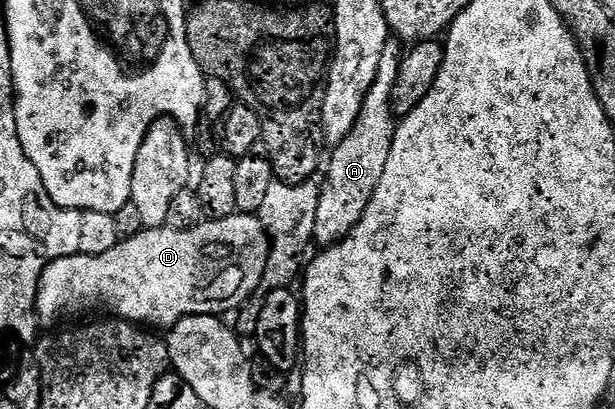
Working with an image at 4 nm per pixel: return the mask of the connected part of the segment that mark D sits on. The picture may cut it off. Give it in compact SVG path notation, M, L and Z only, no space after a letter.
M236 212L227 218L203 220L191 230L142 228L139 231L131 238L123 237L112 252L104 252L100 256L79 252L48 263L38 281L34 305L39 323L43 327L54 328L61 318L94 314L90 316L113 316L150 328L169 328L197 314L226 316L229 310L237 311L250 301L264 276L270 255L270 238L266 234L266 227L252 214Z

